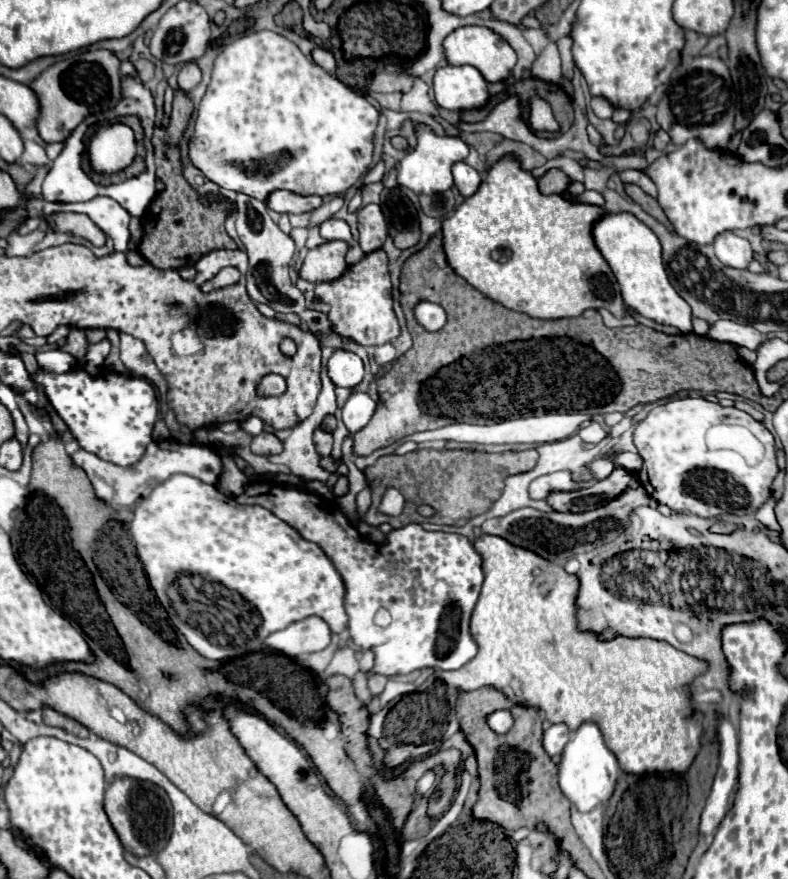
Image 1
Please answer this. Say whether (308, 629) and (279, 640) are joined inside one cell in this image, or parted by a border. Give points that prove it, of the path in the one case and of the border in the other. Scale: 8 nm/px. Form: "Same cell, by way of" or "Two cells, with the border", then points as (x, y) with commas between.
Same cell, by way of (295, 639)

